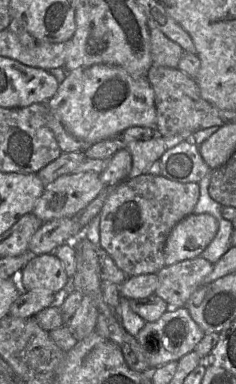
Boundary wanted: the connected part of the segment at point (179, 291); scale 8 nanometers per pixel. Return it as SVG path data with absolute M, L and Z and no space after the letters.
M199 256L165 266L157 273L158 285L155 294L167 303L168 310L184 307L191 295L204 284L204 278L213 270L213 265Z

